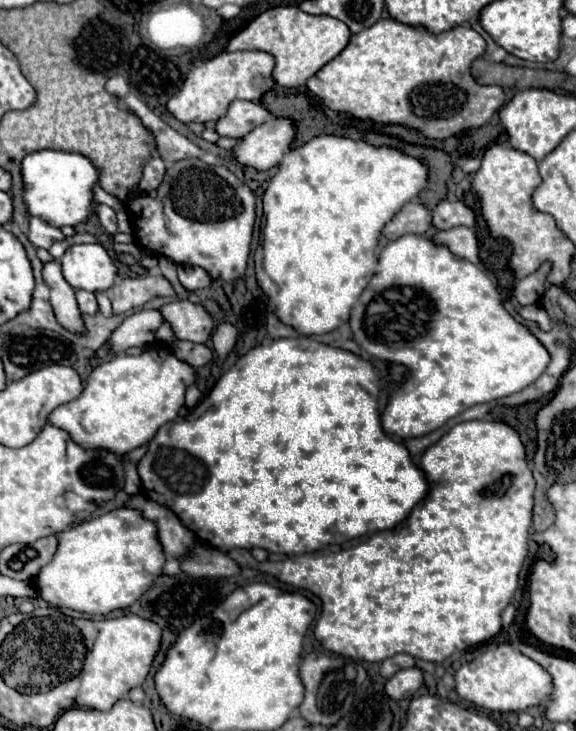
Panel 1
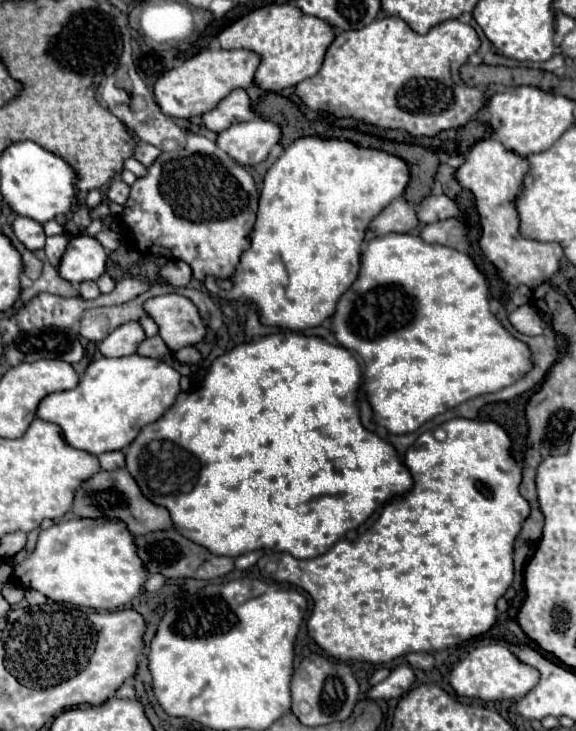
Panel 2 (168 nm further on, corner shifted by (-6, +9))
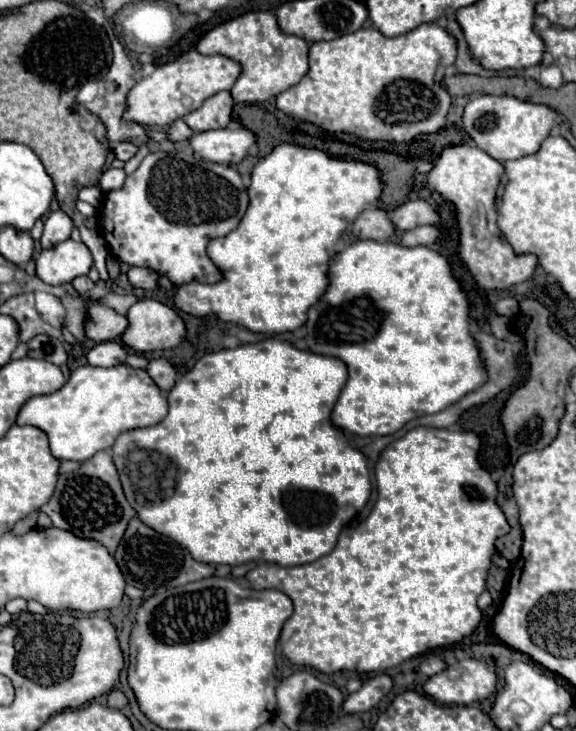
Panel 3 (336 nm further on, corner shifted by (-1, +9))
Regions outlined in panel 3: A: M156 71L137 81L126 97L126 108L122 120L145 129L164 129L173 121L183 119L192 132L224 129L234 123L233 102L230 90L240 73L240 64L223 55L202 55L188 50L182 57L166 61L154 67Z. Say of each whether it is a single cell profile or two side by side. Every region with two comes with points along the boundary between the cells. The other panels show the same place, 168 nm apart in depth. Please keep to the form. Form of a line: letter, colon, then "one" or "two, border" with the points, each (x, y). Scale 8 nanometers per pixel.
A: two, border (228, 92), (222, 90), (212, 94), (197, 108), (186, 113), (181, 118)

